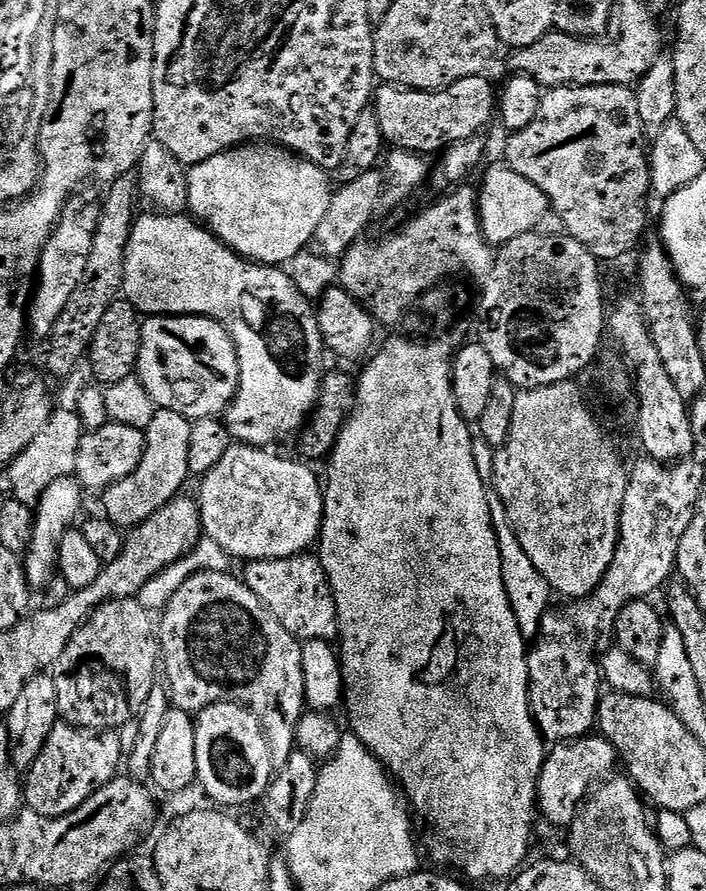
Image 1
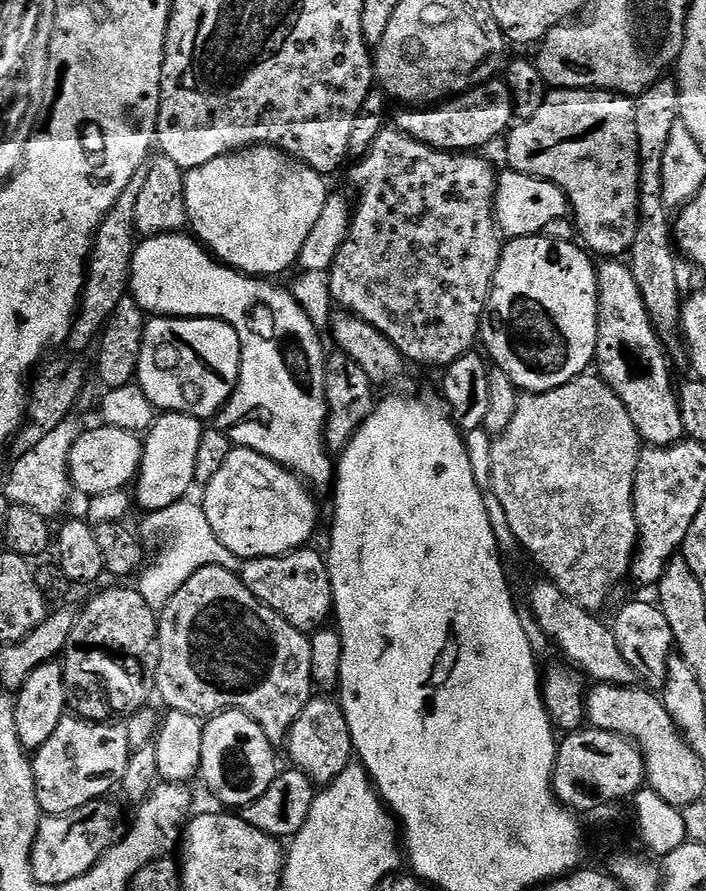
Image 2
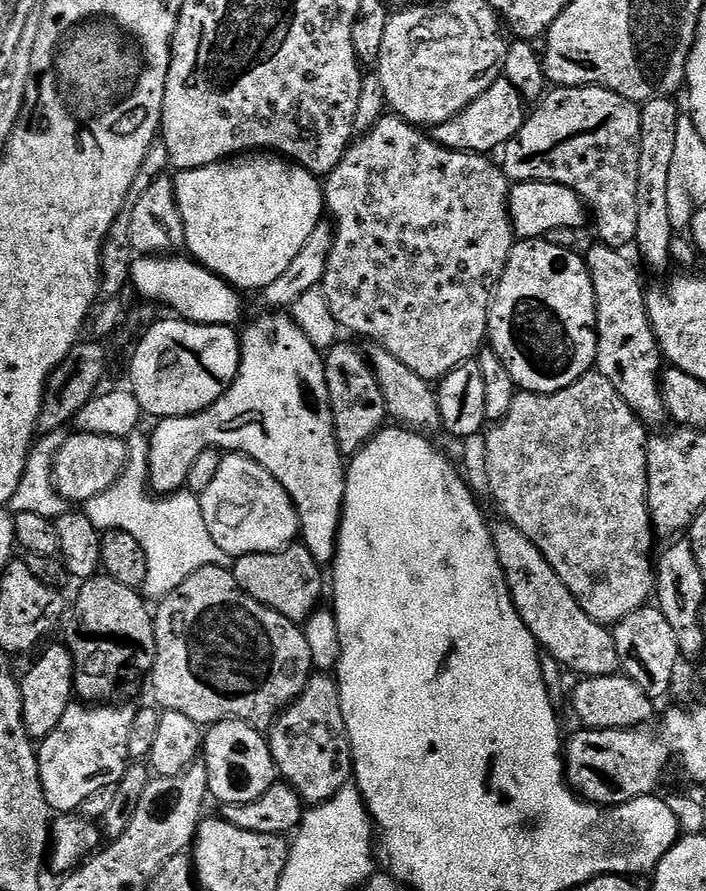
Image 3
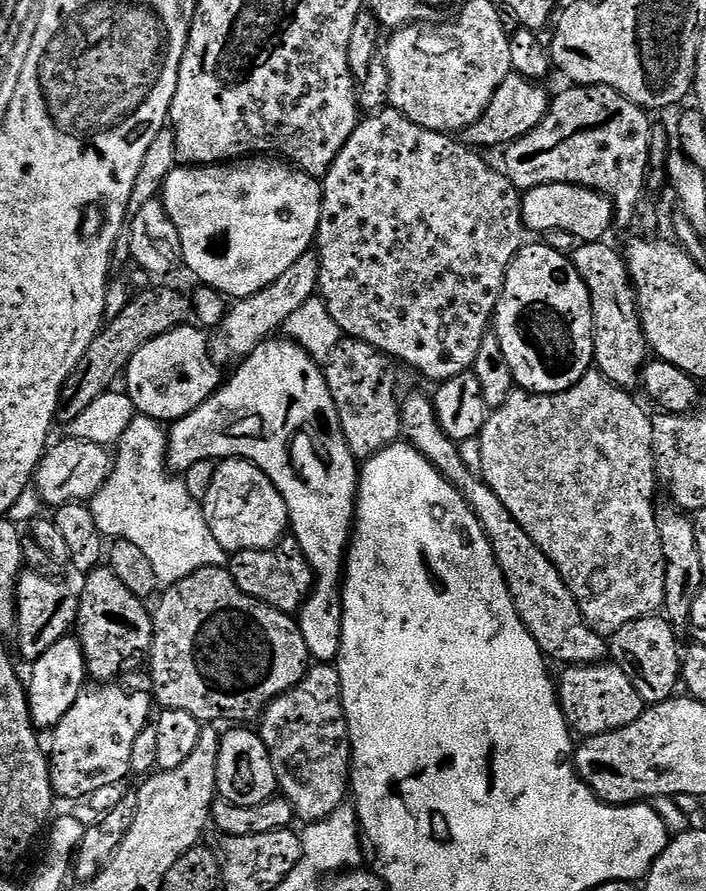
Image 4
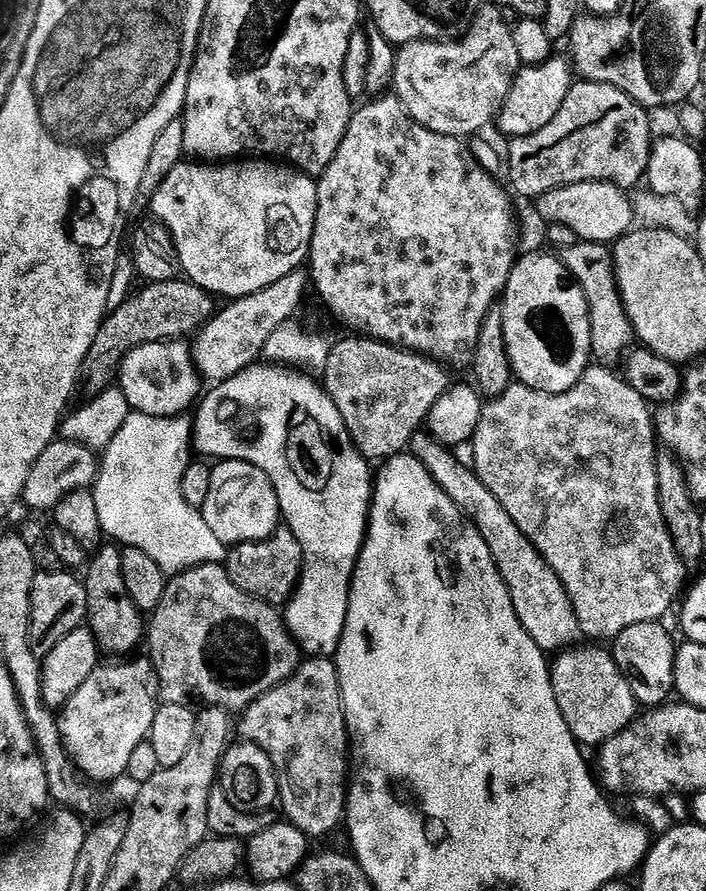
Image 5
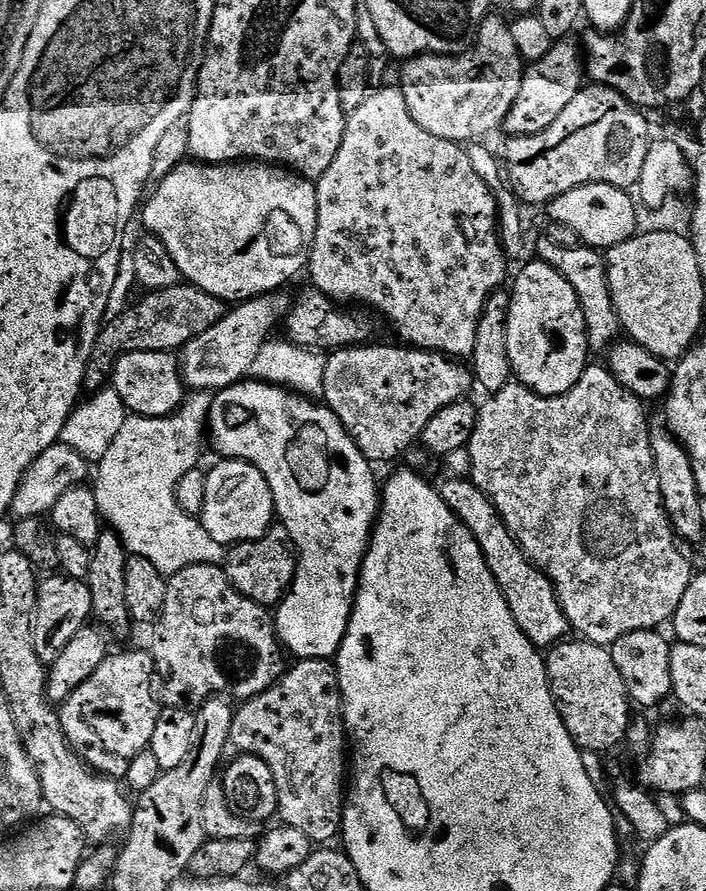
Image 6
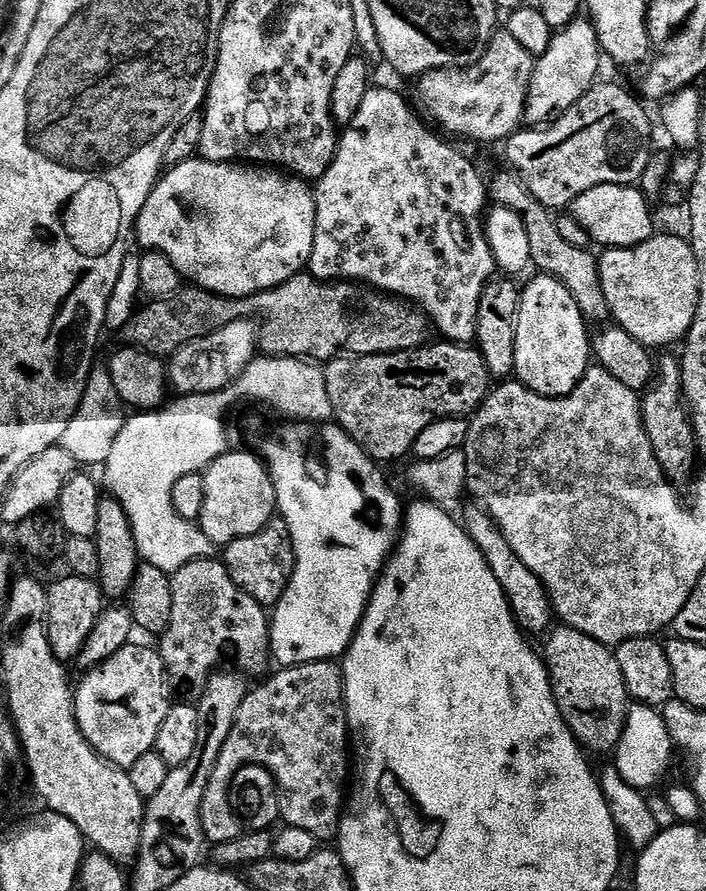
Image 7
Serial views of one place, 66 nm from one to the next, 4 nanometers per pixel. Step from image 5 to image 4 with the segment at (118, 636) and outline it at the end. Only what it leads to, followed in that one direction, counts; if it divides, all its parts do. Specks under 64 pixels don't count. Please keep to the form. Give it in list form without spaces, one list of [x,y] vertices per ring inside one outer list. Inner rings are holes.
[[[109,566],[96,568],[83,580],[84,585],[78,588],[80,605],[74,634],[80,639],[89,677],[96,682],[112,682],[127,668],[149,659],[154,616],[148,604],[128,590]]]

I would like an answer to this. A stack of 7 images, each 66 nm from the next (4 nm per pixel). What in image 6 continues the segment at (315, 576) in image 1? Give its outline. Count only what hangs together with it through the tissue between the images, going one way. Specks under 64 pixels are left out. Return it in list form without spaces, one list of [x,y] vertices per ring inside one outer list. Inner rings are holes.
[[[273,526],[262,538],[231,545],[222,567],[232,585],[246,598],[265,606],[276,606],[292,588],[298,567],[298,553],[285,528]]]

